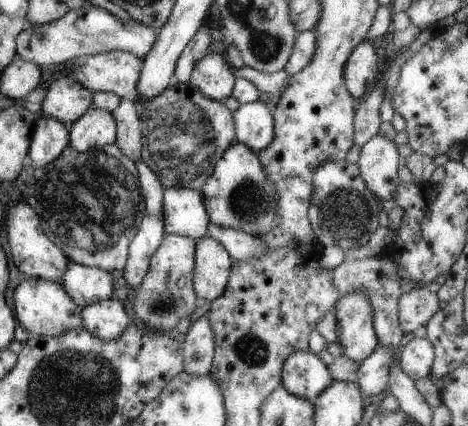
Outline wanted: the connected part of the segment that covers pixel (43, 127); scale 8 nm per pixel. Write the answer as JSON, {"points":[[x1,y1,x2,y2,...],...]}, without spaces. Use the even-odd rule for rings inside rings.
{"points":[[42,115,32,128,27,162,34,168,47,166,69,146,69,141,67,125]]}

